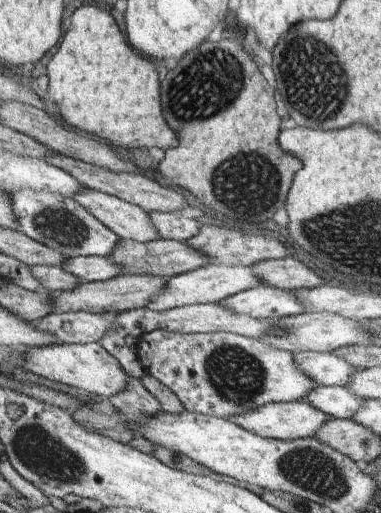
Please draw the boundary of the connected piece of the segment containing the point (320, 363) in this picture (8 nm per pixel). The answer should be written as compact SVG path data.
M295 352L297 369L317 386L343 386L357 369L332 352Z

